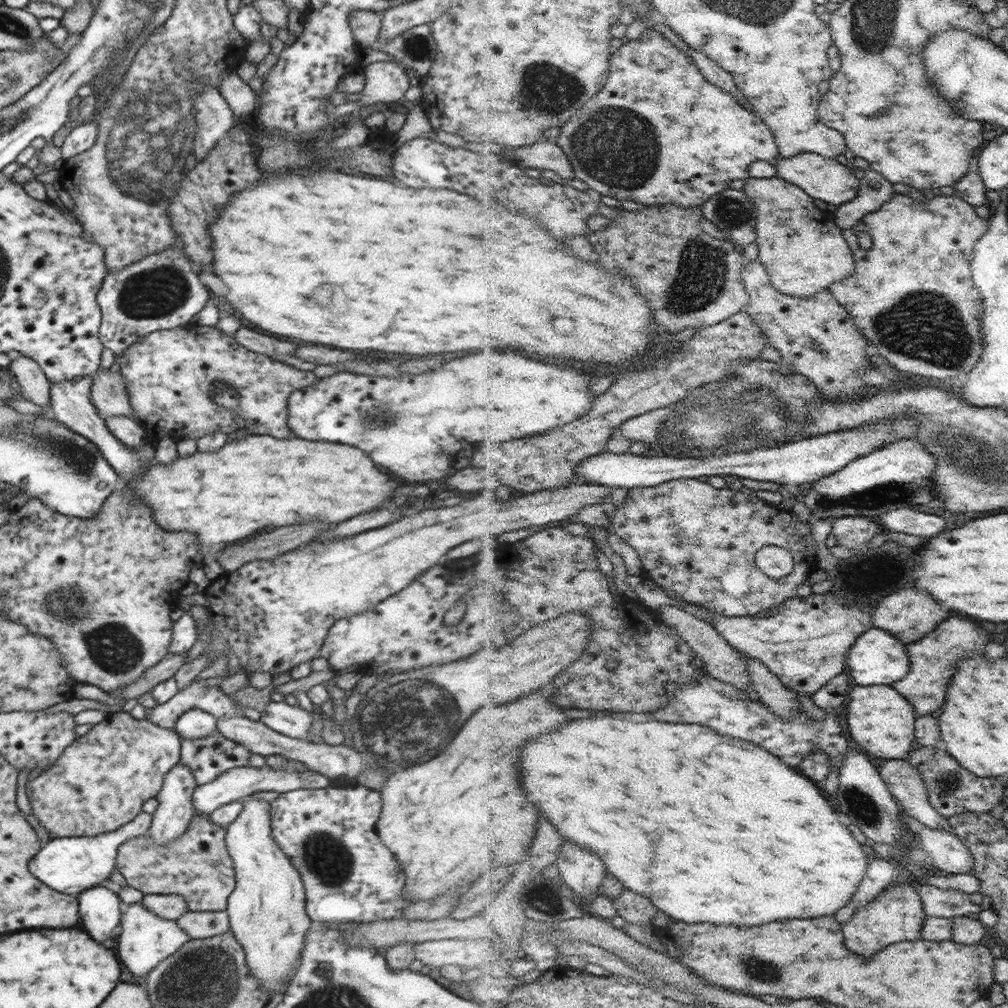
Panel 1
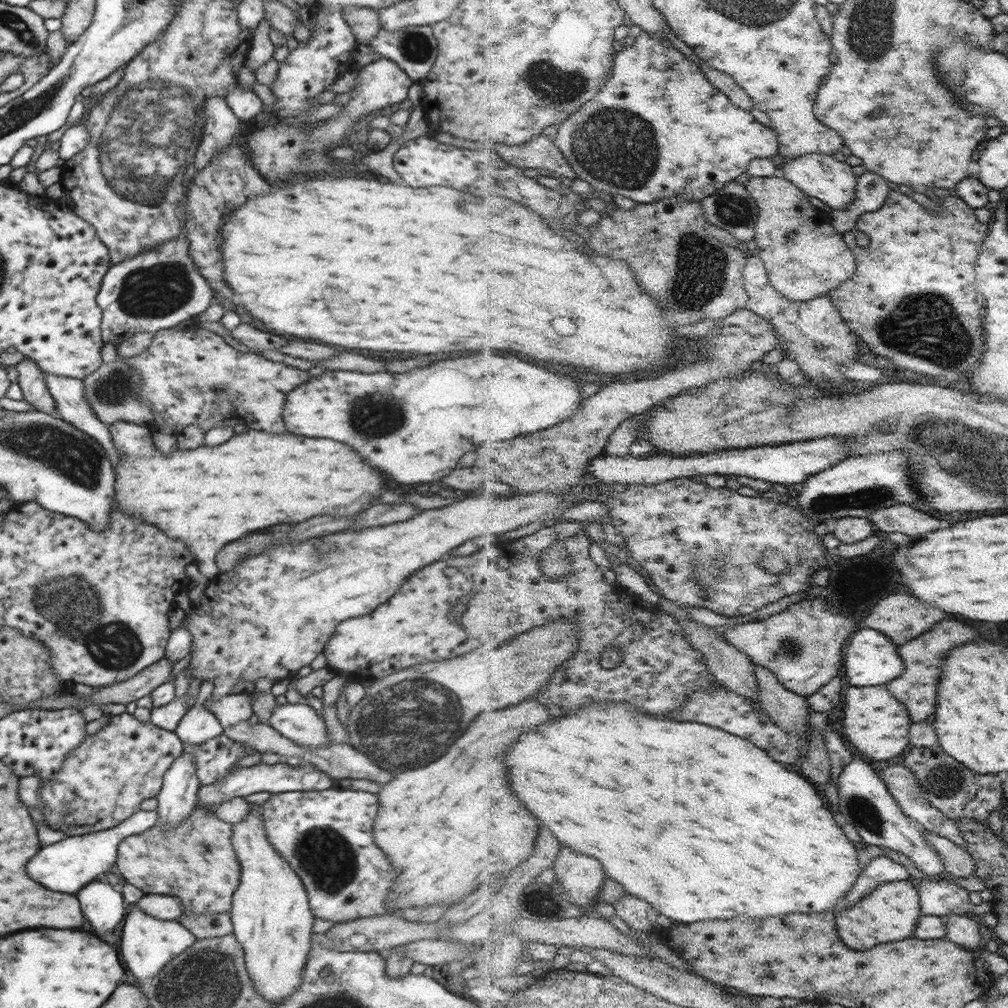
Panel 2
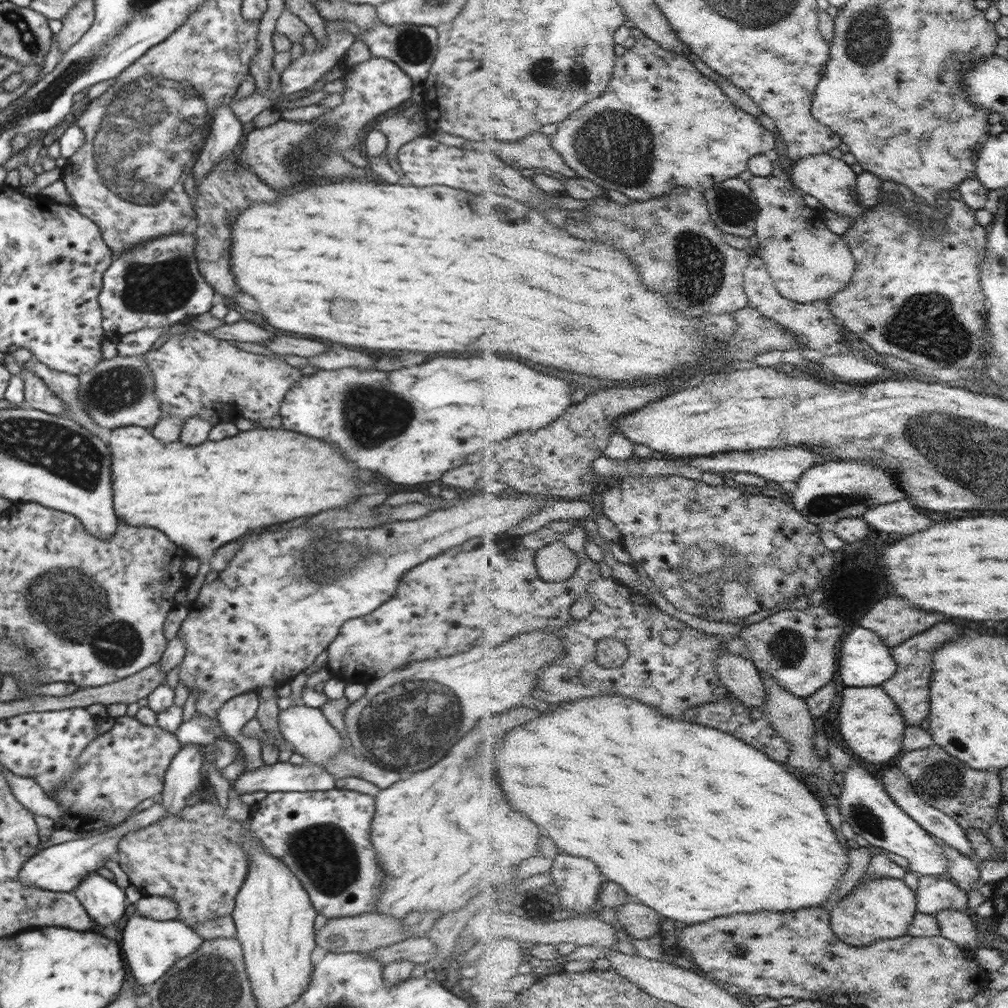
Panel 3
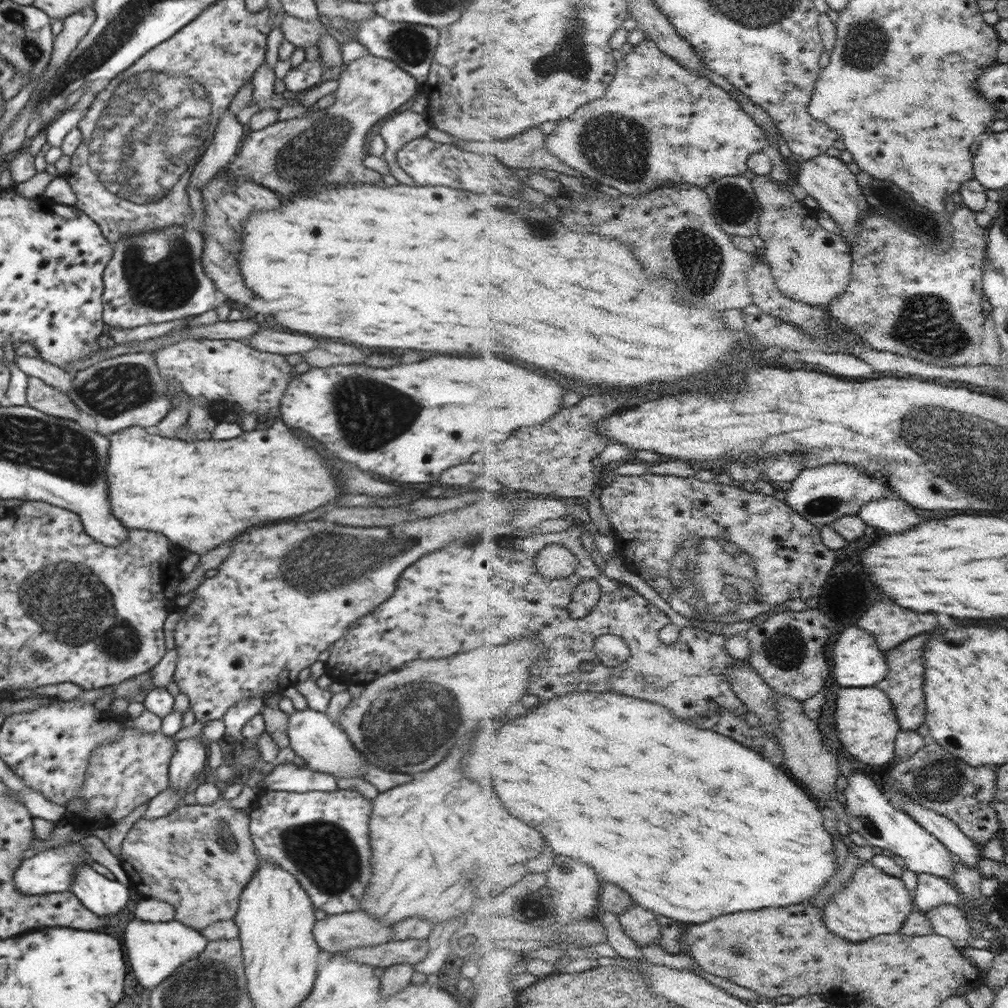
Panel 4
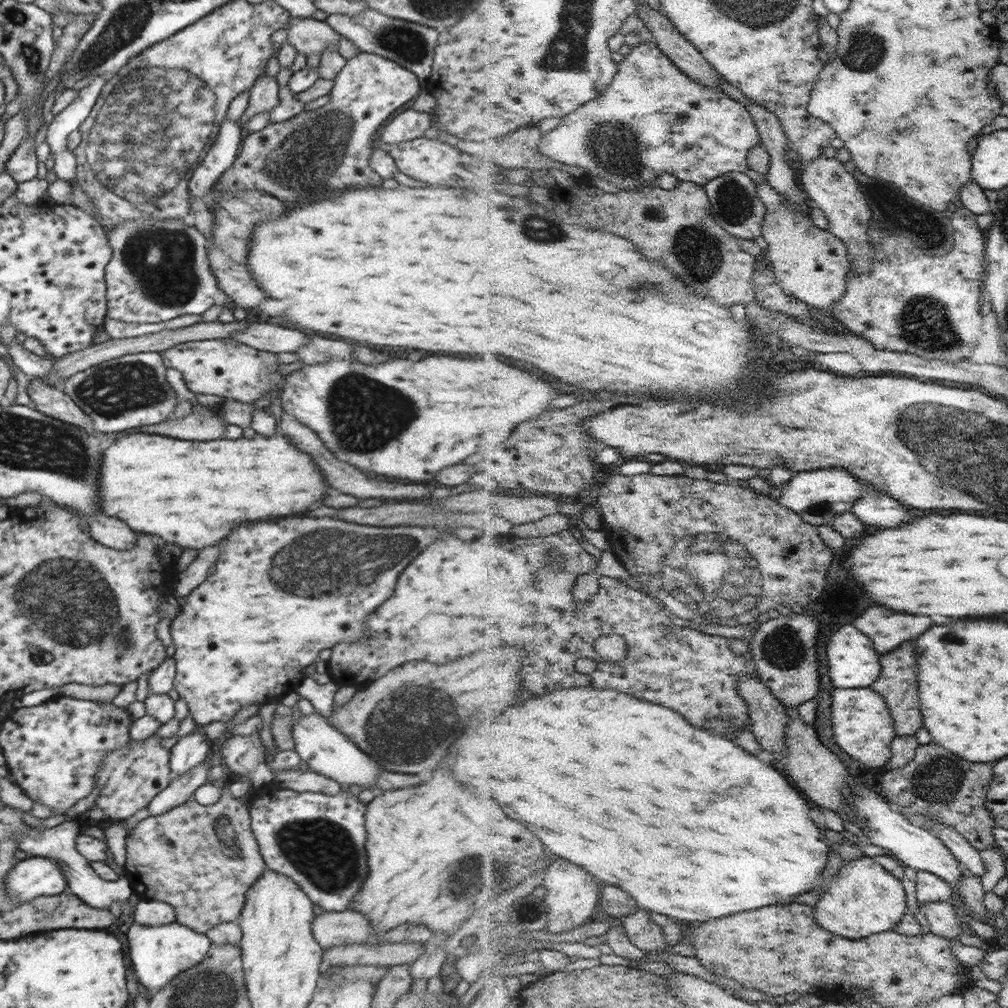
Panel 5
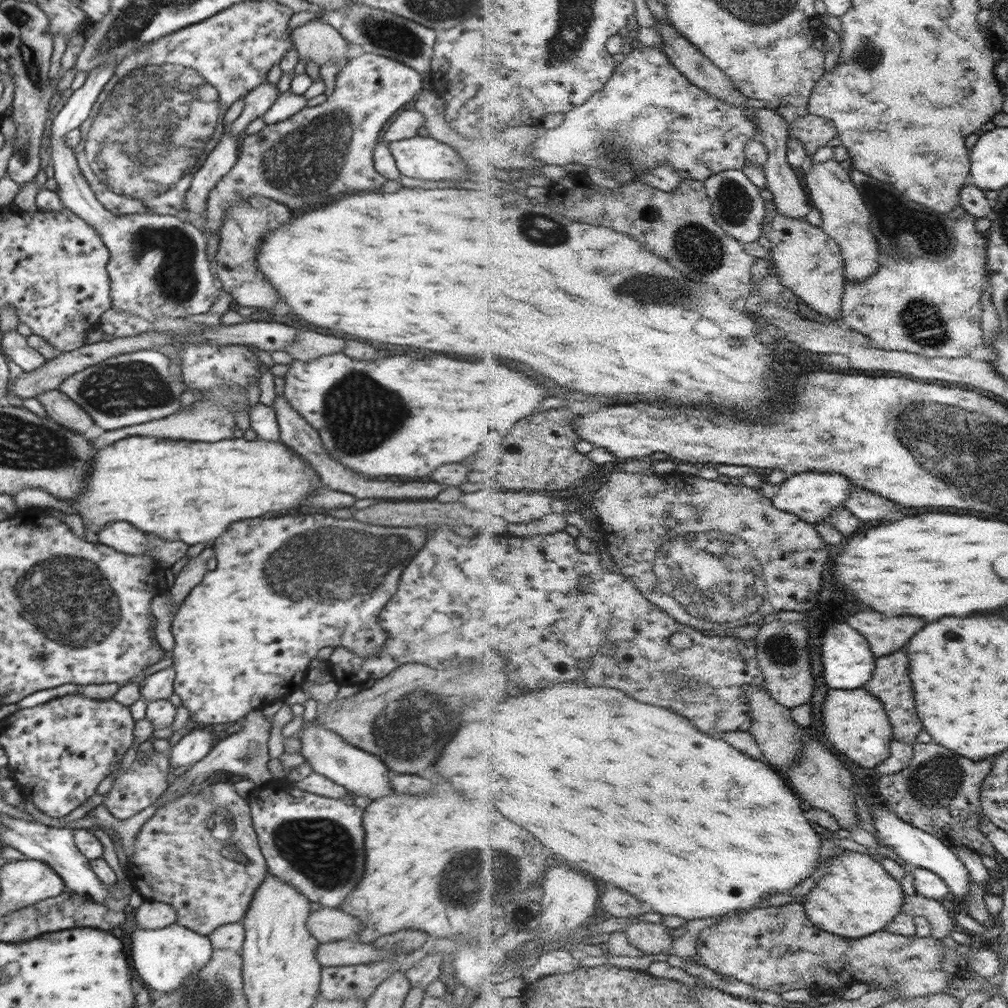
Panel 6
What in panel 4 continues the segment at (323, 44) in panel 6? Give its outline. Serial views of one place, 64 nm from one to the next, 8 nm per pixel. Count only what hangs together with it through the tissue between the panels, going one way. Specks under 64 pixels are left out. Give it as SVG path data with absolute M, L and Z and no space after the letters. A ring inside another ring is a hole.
M288 14L283 16L279 27L288 42L303 50L311 44L319 46L320 37L331 33L331 30L327 30L320 20L302 20Z

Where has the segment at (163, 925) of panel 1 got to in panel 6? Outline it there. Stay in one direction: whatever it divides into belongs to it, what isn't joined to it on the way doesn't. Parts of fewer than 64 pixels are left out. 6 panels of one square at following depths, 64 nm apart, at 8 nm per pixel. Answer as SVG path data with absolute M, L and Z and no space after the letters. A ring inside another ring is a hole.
M177 922L154 930L137 928L130 940L132 962L138 970L138 976L144 984L162 993L179 989L188 977L195 975L210 960L214 949L208 935L198 934Z

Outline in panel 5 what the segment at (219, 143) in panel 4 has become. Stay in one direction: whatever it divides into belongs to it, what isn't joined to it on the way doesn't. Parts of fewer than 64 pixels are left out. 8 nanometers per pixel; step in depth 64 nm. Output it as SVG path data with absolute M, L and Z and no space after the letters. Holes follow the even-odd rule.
M224 119L210 150L193 171L189 181L190 195L208 199L208 192L236 160L240 142L242 142L241 126L237 121Z

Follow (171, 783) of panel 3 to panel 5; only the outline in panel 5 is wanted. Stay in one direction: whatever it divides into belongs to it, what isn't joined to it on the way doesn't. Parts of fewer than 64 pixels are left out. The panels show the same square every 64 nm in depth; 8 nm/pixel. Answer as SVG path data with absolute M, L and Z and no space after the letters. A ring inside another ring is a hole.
M201 729L183 736L170 751L169 767L174 778L183 776L192 769L202 764L214 747L213 743L206 737Z

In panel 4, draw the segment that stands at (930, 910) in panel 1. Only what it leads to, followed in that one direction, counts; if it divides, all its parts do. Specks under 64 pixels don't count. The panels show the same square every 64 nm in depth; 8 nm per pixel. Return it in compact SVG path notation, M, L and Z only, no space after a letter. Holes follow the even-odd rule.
M923 872L918 875L916 903L921 911L930 911L940 905L956 905L960 902L958 889L942 877Z

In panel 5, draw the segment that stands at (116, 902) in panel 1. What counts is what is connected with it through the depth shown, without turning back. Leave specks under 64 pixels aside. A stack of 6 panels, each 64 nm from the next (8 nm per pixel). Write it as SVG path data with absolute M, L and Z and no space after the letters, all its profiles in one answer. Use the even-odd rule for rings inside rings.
M64 821L52 828L40 828L28 826L22 831L22 835L16 837L18 850L24 851L28 856L50 857L61 864L67 878L67 886L72 894L75 894L88 907L94 909L108 909L114 902L122 902L132 896L135 891L126 876L119 877L114 881L102 878L91 867L91 861L86 860L75 846L76 837L79 834L80 825L77 821Z

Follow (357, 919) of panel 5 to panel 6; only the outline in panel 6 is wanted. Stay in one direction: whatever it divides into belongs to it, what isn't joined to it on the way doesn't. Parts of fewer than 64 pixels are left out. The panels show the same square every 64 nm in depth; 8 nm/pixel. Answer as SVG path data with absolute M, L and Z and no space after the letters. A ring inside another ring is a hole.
M326 909L310 912L306 926L319 942L335 940L356 940L363 929L362 921L339 909Z

